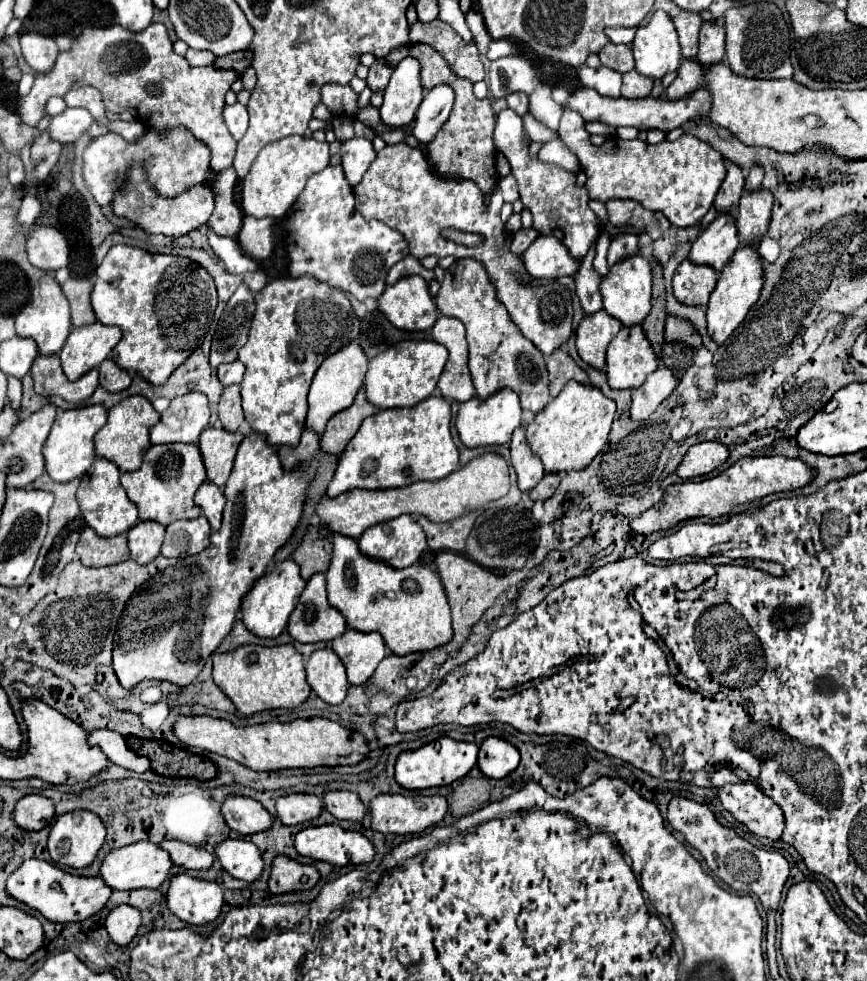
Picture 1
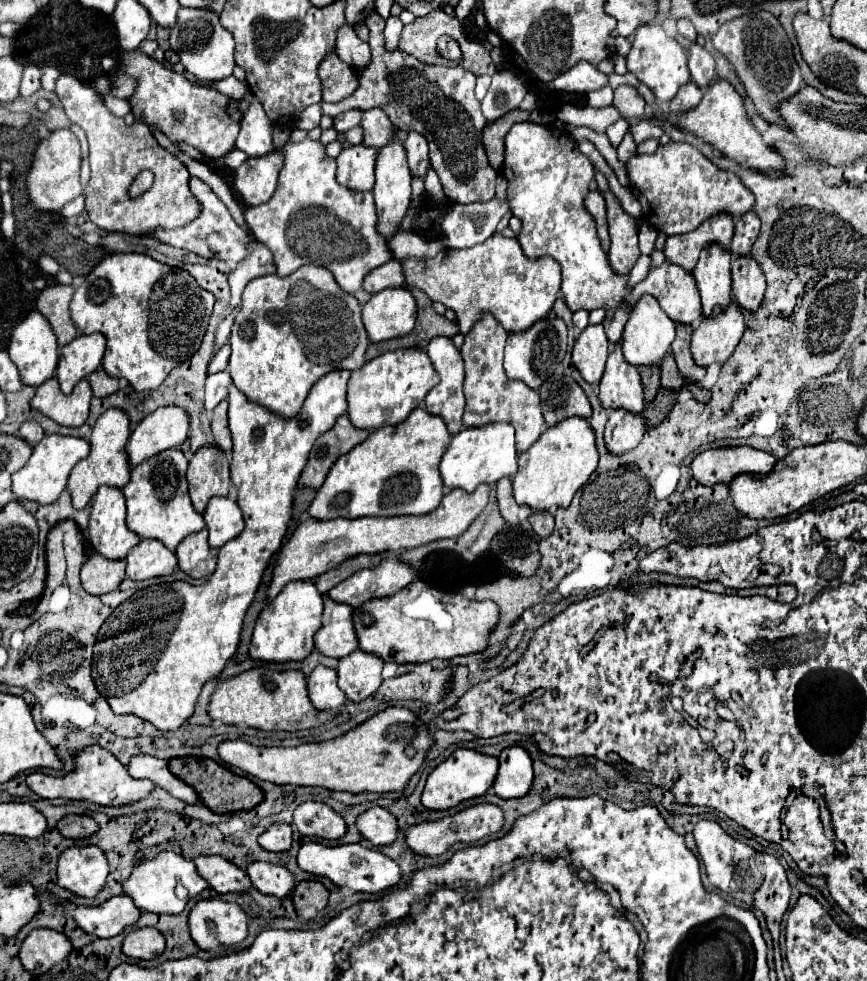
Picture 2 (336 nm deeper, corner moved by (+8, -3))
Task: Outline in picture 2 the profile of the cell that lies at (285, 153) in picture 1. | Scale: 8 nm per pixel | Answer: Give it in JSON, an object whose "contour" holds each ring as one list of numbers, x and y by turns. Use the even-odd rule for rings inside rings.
{"contour":[[276,152,264,158,248,158,240,168,236,168,234,188,248,206,264,204,272,196,276,190,280,164,282,156]]}

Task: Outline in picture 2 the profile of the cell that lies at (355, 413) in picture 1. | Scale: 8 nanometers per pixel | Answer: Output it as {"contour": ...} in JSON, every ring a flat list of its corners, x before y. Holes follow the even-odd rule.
{"contour":[[342,414,336,424,324,432,312,446,310,450,310,456,308,456,308,464,306,468,302,470,300,474,300,480,298,480,298,486,300,488,314,488,318,490,326,476,328,476,328,470,332,468,332,464,346,452,350,452,356,444,364,442,366,436,370,432,368,430,358,430,350,424,348,416]]}

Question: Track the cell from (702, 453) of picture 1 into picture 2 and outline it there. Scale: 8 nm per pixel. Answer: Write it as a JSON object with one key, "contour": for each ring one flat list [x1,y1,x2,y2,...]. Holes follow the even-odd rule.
{"contour":[[750,446,718,448,696,456,692,462,692,474,704,486,730,484,740,474,768,474,776,462,778,460,770,452]]}

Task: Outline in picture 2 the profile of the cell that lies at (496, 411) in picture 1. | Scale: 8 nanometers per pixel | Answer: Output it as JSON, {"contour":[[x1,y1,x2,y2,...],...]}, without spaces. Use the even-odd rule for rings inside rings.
{"contour":[[490,424,482,428,464,428,452,436,450,448,440,462,440,474,446,488,460,488,474,492,480,484,496,484,500,478,514,478,516,474,516,442,512,424]]}

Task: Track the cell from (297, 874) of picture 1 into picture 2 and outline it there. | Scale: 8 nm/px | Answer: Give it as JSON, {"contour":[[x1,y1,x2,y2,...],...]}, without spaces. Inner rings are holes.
{"contour":[[316,880,300,882,296,886,296,892,292,894,294,908,302,920,310,920,320,910,324,910,328,904,328,898,330,898,330,892,324,888,324,884,316,882]]}

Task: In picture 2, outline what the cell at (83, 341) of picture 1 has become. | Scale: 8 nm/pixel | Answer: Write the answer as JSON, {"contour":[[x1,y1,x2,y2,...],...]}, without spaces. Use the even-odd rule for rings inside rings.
{"contour":[[80,334,70,344,60,348,60,360,56,370,60,390,64,394,70,394,84,376,100,366,104,350,106,340,102,334]]}

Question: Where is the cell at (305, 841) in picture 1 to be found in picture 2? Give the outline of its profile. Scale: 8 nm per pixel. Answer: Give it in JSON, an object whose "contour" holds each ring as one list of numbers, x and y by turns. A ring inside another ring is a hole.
{"contour":[[306,842,298,852,298,866,310,874,318,874,332,880,336,886,348,886,354,892,370,892,370,894,392,888,402,878,402,870,392,858,376,850,364,848,360,844,324,846,318,842]]}

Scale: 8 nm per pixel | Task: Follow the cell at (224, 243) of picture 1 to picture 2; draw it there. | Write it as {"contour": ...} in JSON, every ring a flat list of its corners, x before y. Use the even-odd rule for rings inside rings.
{"contour":[[254,242,254,244,248,246,248,258,242,260,242,262,238,264,238,268,228,276,230,290,232,290,230,310,232,310,232,308,238,308,244,286,246,286,250,280,254,280,254,278,258,278,258,276,266,276,266,274,276,274,276,264,274,264,272,252,270,252,264,244]]}

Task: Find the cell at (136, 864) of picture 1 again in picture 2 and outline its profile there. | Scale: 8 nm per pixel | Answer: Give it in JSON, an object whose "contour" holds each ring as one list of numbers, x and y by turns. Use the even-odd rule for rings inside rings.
{"contour":[[160,852,160,856,156,856,154,860,148,860,140,866,134,868,132,876,124,882,124,892,136,902,136,906,142,912,154,912,154,914,180,914,188,900,182,900,176,896,176,886,178,882,182,882,184,888,188,888,190,896,200,894,202,890,210,888,210,884,198,874,196,864,178,856,176,852]]}

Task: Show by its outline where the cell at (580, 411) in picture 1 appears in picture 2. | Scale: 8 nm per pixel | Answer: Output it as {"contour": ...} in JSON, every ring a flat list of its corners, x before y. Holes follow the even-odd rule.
{"contour":[[572,416,548,428,528,452,518,456,518,474,512,480,514,500,532,510,568,508,576,490,590,478,598,466,598,452,594,446,594,430,588,420]]}

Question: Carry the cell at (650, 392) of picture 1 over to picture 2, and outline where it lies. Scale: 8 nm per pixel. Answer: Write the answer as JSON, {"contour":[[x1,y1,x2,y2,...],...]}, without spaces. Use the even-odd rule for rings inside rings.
{"contour":[[622,408,612,410,608,424,604,428,604,442,610,454,622,456,628,450,636,448,644,436,644,418,632,416]]}

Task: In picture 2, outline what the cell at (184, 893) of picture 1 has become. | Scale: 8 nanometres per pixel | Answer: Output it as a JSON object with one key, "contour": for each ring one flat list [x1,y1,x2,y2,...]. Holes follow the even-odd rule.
{"contour":[[202,900,198,902,188,918,190,924,190,934,192,940,202,948,202,950,214,950,220,944,222,946,232,946,242,942,248,936,248,916,246,912,234,904,234,902,222,902,222,900]]}

